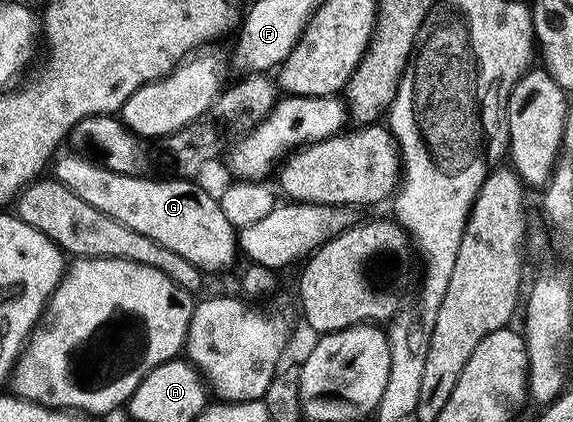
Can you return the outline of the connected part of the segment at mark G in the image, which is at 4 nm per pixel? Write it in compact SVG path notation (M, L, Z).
M80 152L64 153L57 153L54 158L55 181L86 200L90 208L98 208L98 212L106 212L118 224L150 236L150 240L170 248L170 252L178 252L201 272L224 270L238 257L238 230L228 219L229 211L220 207L215 193L207 194L202 187L195 186L195 181L155 182L149 176L119 174Z

